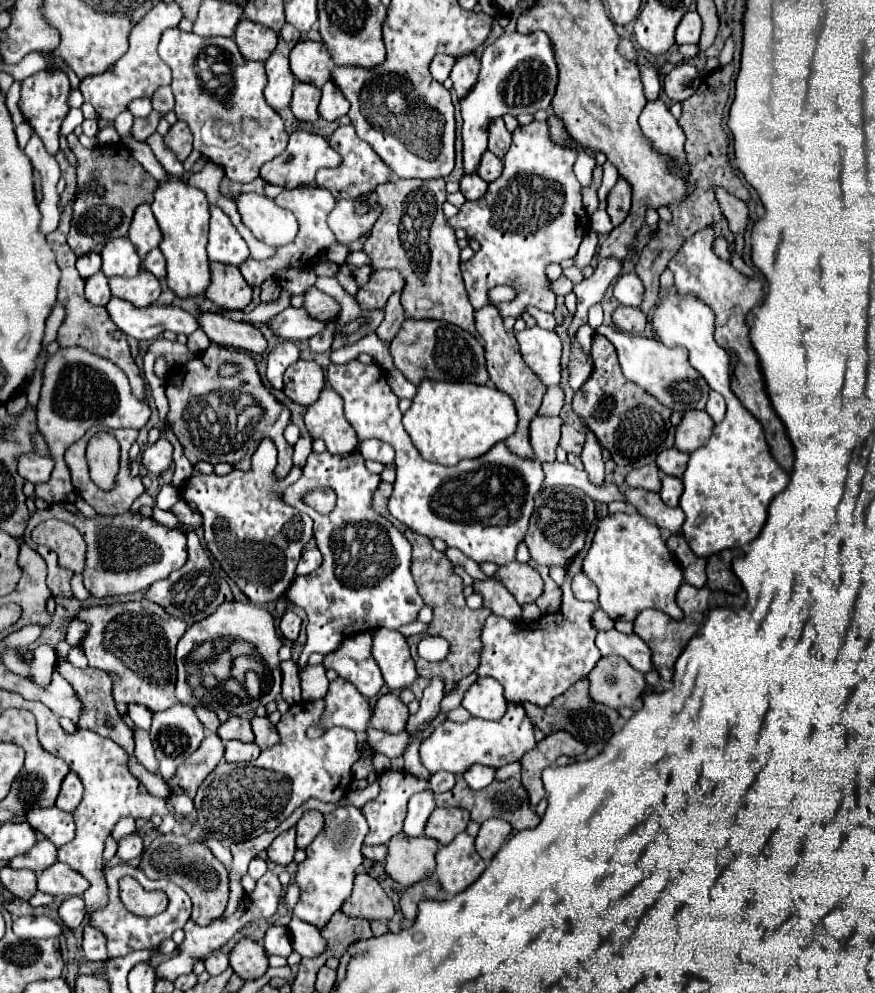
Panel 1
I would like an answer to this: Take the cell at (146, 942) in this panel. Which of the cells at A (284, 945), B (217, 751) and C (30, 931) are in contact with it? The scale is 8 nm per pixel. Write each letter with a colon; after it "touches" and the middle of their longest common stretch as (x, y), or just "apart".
A: apart
B: apart
C: apart

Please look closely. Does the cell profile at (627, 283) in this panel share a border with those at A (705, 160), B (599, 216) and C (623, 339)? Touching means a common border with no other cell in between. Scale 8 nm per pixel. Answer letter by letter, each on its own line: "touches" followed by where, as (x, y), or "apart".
A: touches (643, 286)
B: apart
C: apart

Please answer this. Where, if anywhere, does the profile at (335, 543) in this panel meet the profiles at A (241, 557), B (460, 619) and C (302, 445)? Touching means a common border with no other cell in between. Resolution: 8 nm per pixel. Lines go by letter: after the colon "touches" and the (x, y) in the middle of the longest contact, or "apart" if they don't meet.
A: touches (295, 507)
B: touches (411, 571)
C: touches (306, 459)

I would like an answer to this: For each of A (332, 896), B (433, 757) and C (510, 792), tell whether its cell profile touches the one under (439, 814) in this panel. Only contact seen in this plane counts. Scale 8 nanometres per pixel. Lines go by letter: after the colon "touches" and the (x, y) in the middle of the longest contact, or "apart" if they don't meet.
A: apart
B: apart
C: touches (456, 807)

